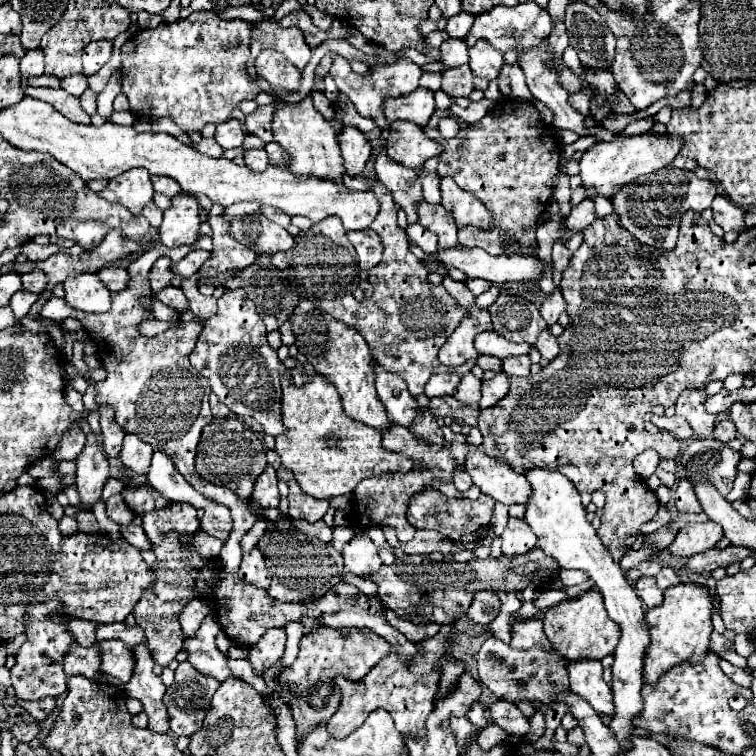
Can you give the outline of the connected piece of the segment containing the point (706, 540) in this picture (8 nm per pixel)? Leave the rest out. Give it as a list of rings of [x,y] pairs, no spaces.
[[[707,521],[707,523],[689,523],[685,529],[679,531],[675,541],[667,547],[675,557],[693,557],[717,545],[723,537],[721,525]]]

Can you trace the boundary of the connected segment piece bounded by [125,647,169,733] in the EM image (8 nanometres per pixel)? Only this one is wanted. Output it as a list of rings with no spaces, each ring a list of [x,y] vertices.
[[[135,647],[135,671],[131,681],[125,685],[129,697],[135,697],[143,703],[143,711],[149,717],[149,729],[155,733],[167,733],[167,709],[163,705],[165,685],[161,677],[153,675],[153,661],[147,647]]]

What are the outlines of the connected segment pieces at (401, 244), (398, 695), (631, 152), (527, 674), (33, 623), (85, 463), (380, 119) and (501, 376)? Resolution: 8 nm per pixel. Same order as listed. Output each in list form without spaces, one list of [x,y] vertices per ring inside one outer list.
[[[377,183],[373,187],[373,191],[375,191],[375,197],[381,203],[381,211],[375,217],[375,221],[371,223],[371,229],[381,237],[381,245],[383,245],[381,263],[368,271],[368,280],[373,283],[375,291],[365,301],[357,301],[355,297],[349,297],[349,295],[327,301],[327,313],[331,313],[337,321],[343,321],[349,327],[357,329],[363,335],[363,339],[367,341],[367,345],[371,349],[371,355],[385,369],[401,375],[405,379],[407,387],[409,387],[409,393],[413,397],[417,397],[417,395],[423,393],[423,387],[425,387],[425,383],[431,375],[435,375],[435,373],[455,373],[455,367],[447,367],[437,359],[437,351],[449,339],[449,335],[455,331],[455,327],[463,321],[463,317],[467,317],[467,311],[445,291],[443,285],[431,285],[427,281],[429,271],[425,267],[426,260],[415,257],[409,251],[407,233],[397,227],[397,205],[395,205],[391,193],[387,189],[383,189],[383,183]]]
[[[441,625],[439,633],[433,639],[421,641],[419,643],[419,655],[415,661],[403,661],[395,651],[389,653],[375,669],[371,669],[361,681],[347,681],[345,677],[337,677],[335,683],[341,687],[343,697],[339,711],[329,719],[327,729],[335,737],[347,737],[353,733],[367,715],[373,709],[385,709],[391,713],[395,727],[409,735],[409,737],[423,737],[425,735],[425,721],[429,713],[433,711],[433,697],[439,691],[439,679],[441,679],[441,659],[453,661],[455,657],[451,655],[451,645],[449,641],[453,639],[455,627],[451,625]]]
[[[645,131],[639,135],[619,135],[613,141],[601,141],[595,143],[591,149],[587,149],[581,157],[581,179],[583,179],[583,187],[595,187],[601,195],[609,197],[613,191],[621,189],[623,185],[627,185],[629,181],[647,175],[647,173],[655,173],[661,167],[667,167],[675,157],[677,151],[681,151],[683,147],[683,139],[679,137],[665,137],[665,135],[657,135],[653,131]]]
[[[489,637],[477,655],[479,681],[491,689],[497,699],[511,703],[529,701],[551,705],[551,685],[555,689],[569,689],[567,685],[567,659],[561,657],[555,649],[513,649],[505,643],[499,643],[497,637]]]
[[[49,597],[39,603],[31,603],[27,607],[27,623],[25,623],[25,643],[15,653],[15,665],[11,667],[11,681],[15,689],[15,697],[23,701],[39,701],[43,697],[59,697],[67,691],[67,677],[63,671],[63,657],[75,645],[75,637],[65,627],[71,619],[69,613],[61,613],[63,601],[59,597]]]
[[[83,425],[83,431],[87,435],[87,443],[85,443],[85,449],[79,453],[79,457],[75,459],[77,463],[75,485],[83,501],[81,511],[87,511],[89,505],[101,497],[103,485],[107,483],[111,473],[109,473],[107,457],[97,443],[97,435],[89,429],[89,425]]]
[[[335,55],[335,63],[333,63],[333,67],[331,67],[329,73],[333,75],[333,79],[335,79],[335,83],[337,83],[337,89],[339,89],[341,93],[345,93],[345,95],[353,101],[355,109],[359,111],[359,115],[373,119],[381,129],[389,129],[391,123],[389,123],[389,121],[385,119],[385,115],[383,115],[383,101],[385,101],[387,97],[401,97],[401,95],[413,93],[413,91],[419,87],[421,67],[415,65],[415,63],[409,61],[409,59],[399,59],[399,61],[391,63],[391,65],[379,63],[379,65],[371,67],[371,69],[367,71],[367,75],[357,75],[357,73],[353,73],[353,69],[351,69],[351,65],[349,65],[349,61],[347,61],[345,57]]]
[[[497,373],[491,381],[483,381],[483,387],[481,387],[481,401],[479,405],[485,409],[485,407],[493,407],[497,401],[501,401],[509,391],[509,377],[505,373]]]

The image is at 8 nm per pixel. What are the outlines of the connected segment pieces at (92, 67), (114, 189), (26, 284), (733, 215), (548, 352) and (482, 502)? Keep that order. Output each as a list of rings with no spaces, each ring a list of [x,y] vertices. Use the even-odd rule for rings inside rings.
[[[93,41],[85,47],[83,51],[83,69],[85,69],[85,75],[93,75],[97,73],[111,57],[111,51],[113,51],[113,43],[111,41]]]
[[[139,167],[111,179],[101,191],[101,197],[111,203],[121,203],[131,213],[139,213],[153,199],[153,193],[155,191],[147,169]]]
[[[33,269],[25,275],[21,275],[23,287],[32,293],[41,293],[47,285],[47,275],[41,269]]]
[[[717,195],[713,199],[713,221],[723,227],[723,231],[743,231],[745,229],[745,209],[737,207],[731,199]]]
[[[545,329],[545,331],[541,331],[541,333],[539,333],[539,339],[537,339],[535,347],[539,349],[541,357],[543,357],[543,359],[547,359],[547,361],[553,361],[553,359],[559,355],[557,339],[551,335],[551,331],[549,331],[549,329]]]
[[[423,489],[411,497],[409,509],[407,509],[407,521],[415,529],[435,529],[451,541],[475,541],[489,531],[493,507],[495,507],[495,501],[487,495],[481,495],[475,501],[465,499],[465,497],[449,499],[447,495],[443,495],[439,491]]]

